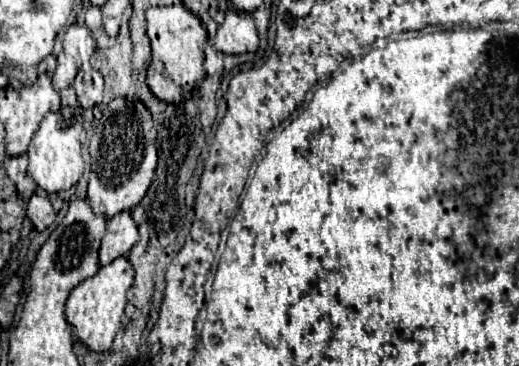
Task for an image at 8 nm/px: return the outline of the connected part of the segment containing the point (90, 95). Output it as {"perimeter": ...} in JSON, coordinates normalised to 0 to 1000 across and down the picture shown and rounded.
{"perimeter":[[[152,197],[152,208],[141,224],[141,240],[148,246],[148,273],[160,295],[179,295],[195,279],[198,251],[198,213],[187,213],[187,197]]]}

